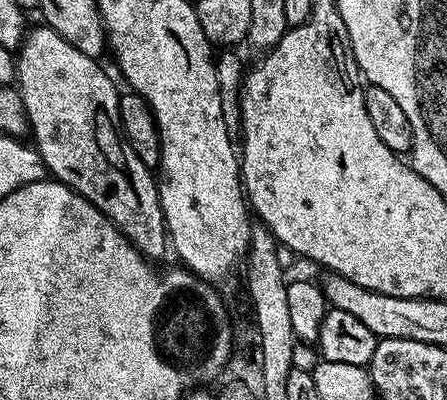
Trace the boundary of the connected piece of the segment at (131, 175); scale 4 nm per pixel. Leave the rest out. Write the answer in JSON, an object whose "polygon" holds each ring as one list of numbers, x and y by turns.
{"polygon":[[38,27,24,35,23,43,17,49,17,87,27,111,29,136,34,148,39,151,43,165,54,179,97,206,97,210,113,221,120,234,142,256,152,262,159,262,169,252,167,223,163,220,159,186,152,169,147,168,145,162,137,158,137,154,133,154,123,138,119,126,120,89,115,89,110,74,99,65,100,61,96,57,81,54,77,46,69,46,69,42,65,42,65,38,61,38,61,34,52,28]]}

